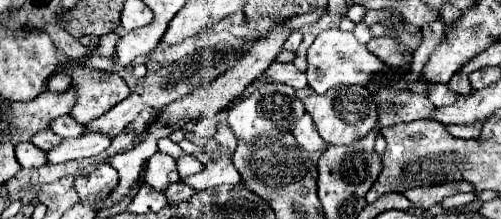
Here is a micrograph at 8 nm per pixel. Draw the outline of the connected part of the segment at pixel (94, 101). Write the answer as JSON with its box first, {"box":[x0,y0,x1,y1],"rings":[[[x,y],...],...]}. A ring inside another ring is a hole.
{"box":[65,63,129,125],"rings":[[[79,63],[65,67],[73,69],[71,85],[77,89],[77,103],[71,109],[71,117],[83,125],[101,117],[129,95],[127,83],[115,73],[101,73],[99,69]]]}

